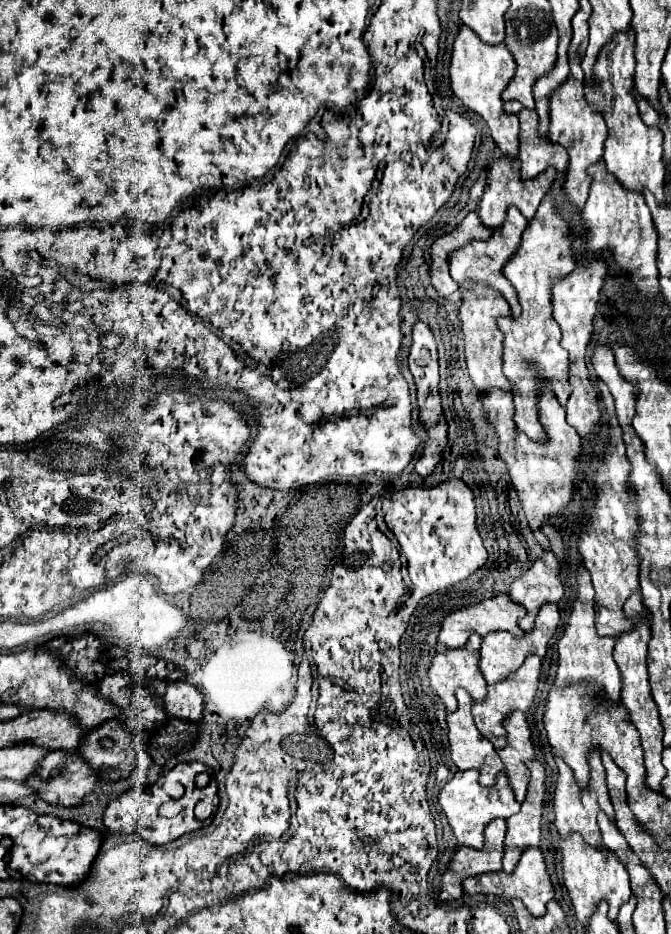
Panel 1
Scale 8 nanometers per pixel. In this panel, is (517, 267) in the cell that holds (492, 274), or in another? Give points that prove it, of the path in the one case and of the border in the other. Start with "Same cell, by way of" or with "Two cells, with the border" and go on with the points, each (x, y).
Two cells, with the border (521, 308), (516, 289), (504, 276), (503, 271), (506, 264), (512, 259), (512, 256), (515, 256), (519, 250), (521, 239), (526, 229)

